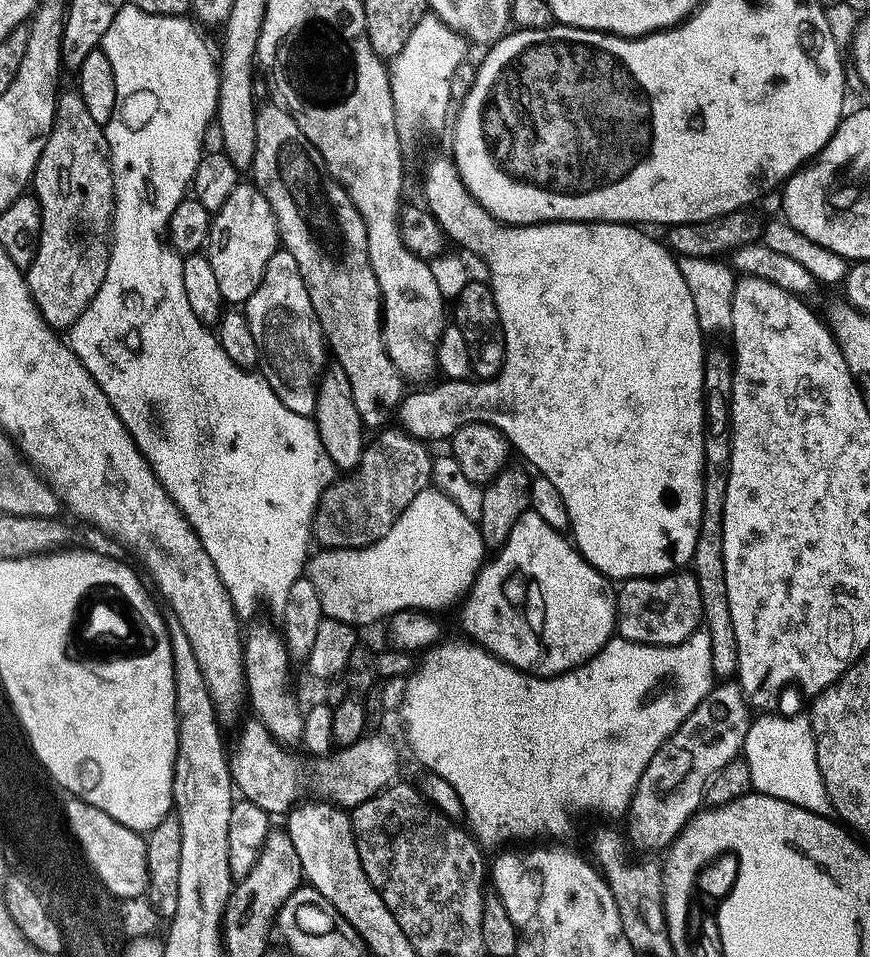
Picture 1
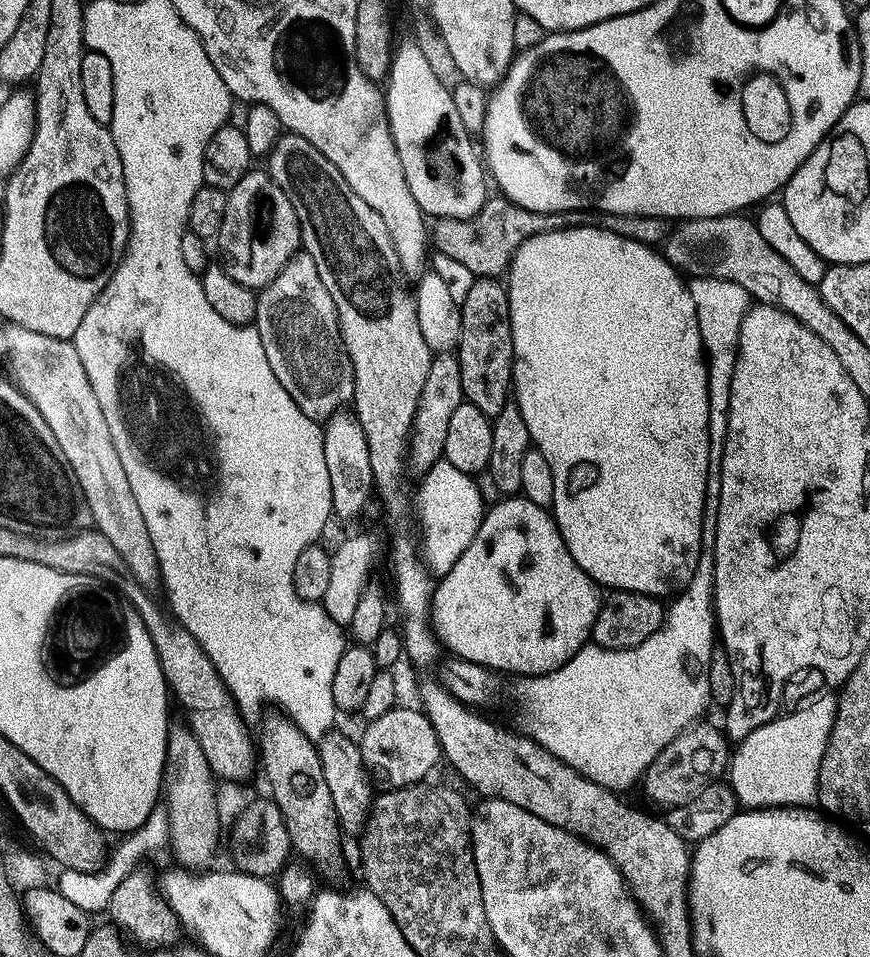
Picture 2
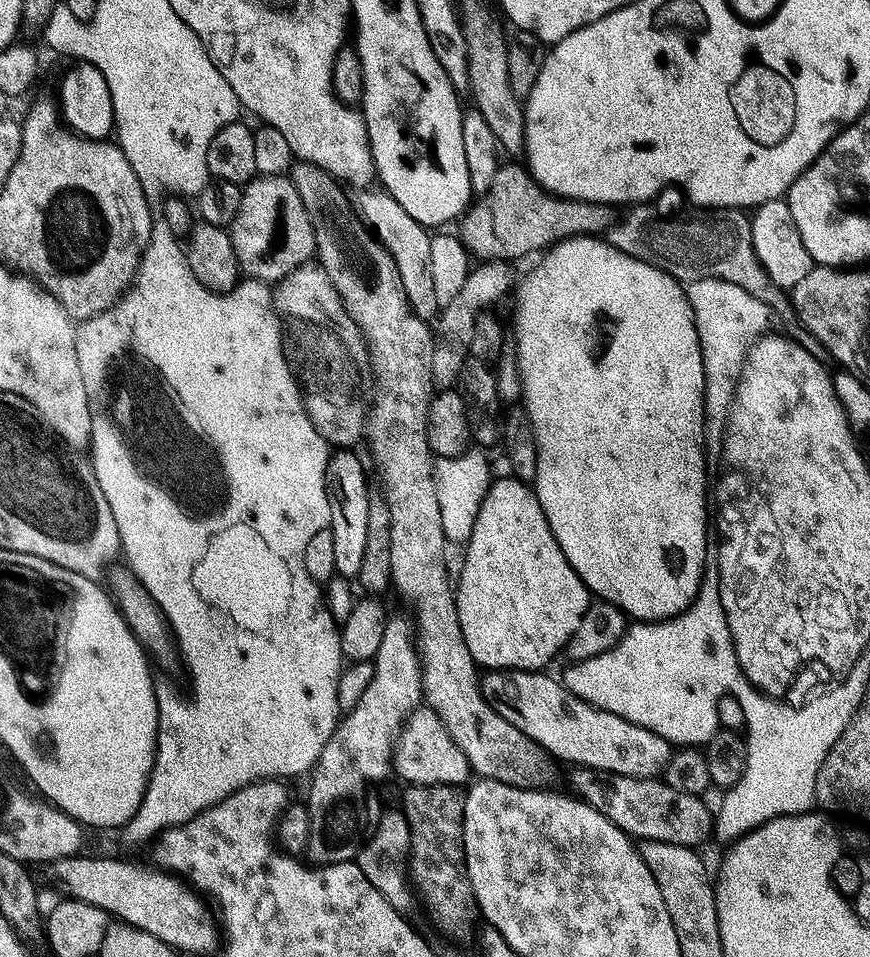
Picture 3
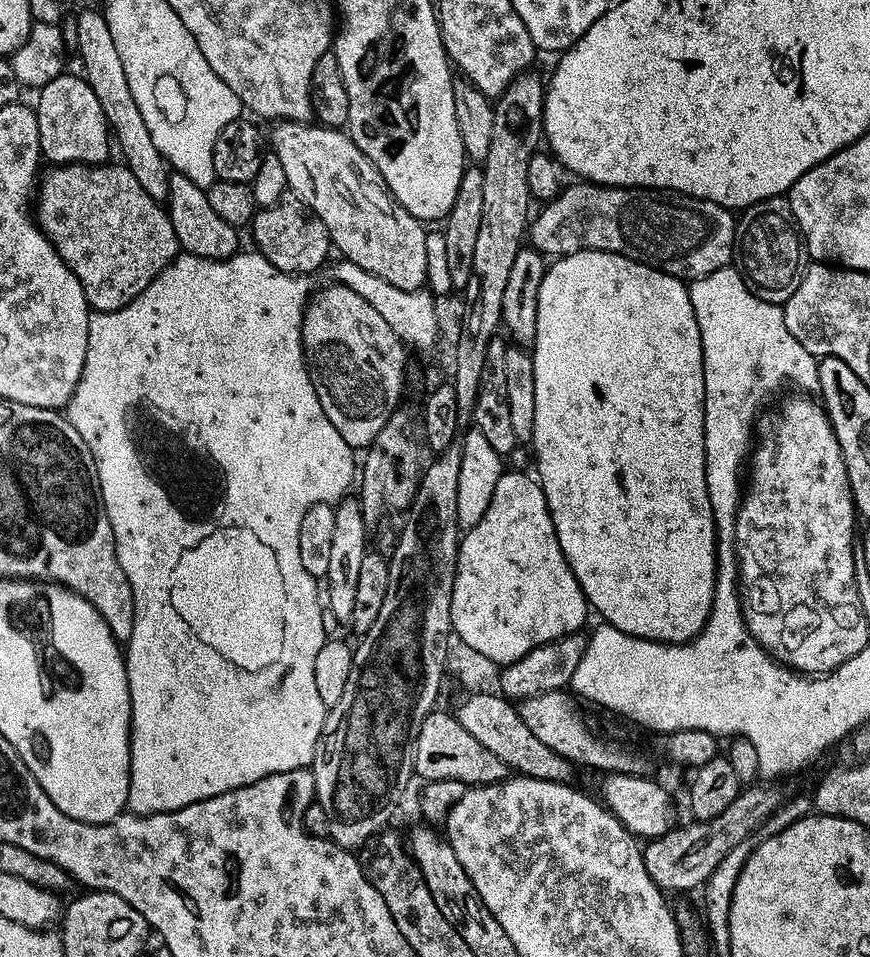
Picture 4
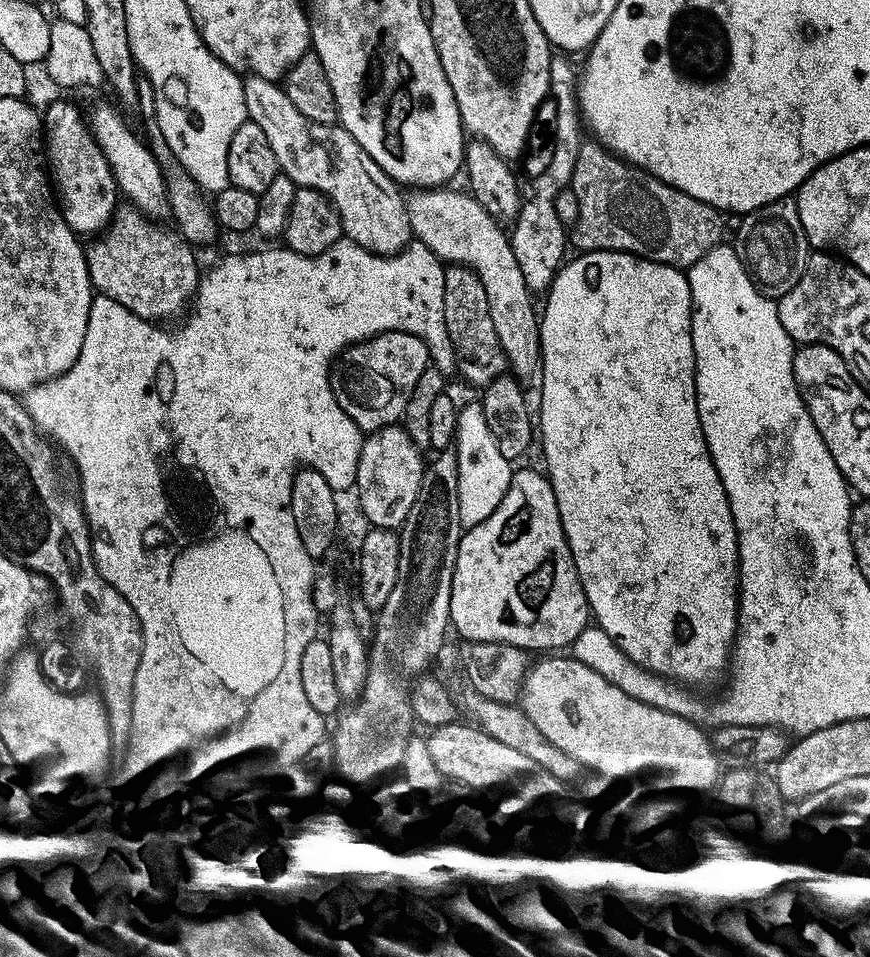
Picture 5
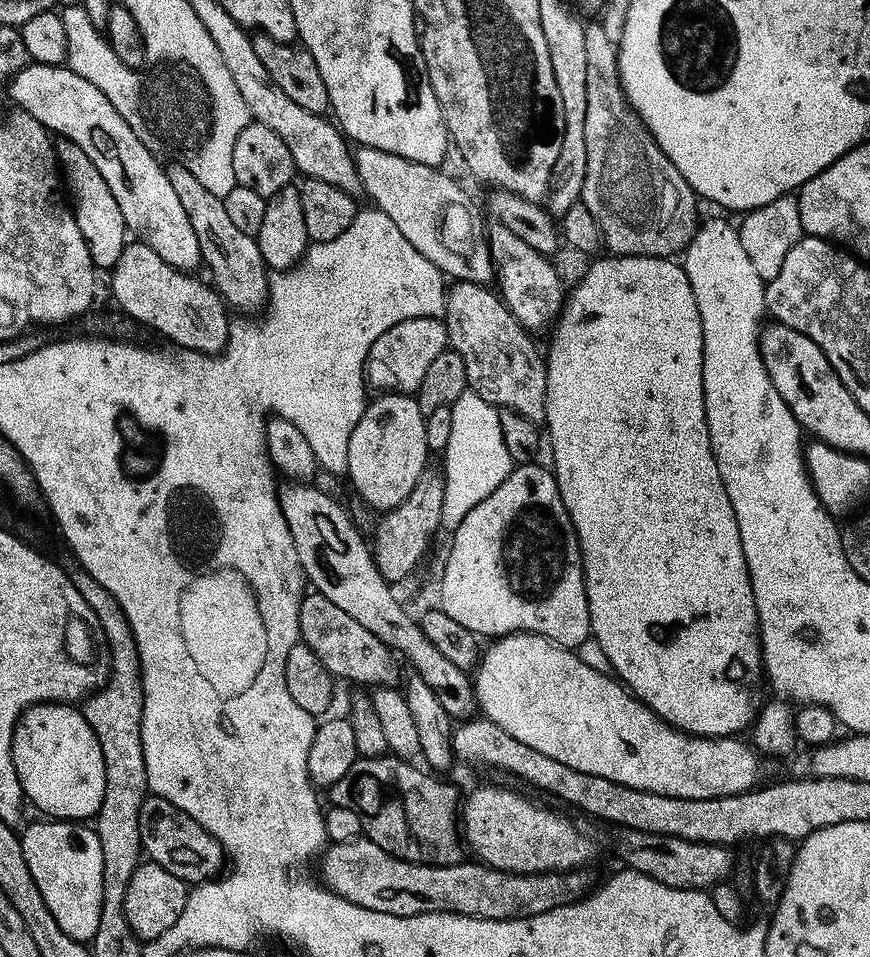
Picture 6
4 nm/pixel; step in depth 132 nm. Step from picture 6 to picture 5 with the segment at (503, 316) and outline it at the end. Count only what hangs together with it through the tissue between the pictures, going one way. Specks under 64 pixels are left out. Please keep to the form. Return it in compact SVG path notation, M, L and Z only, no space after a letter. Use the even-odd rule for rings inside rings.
M451 264L445 267L443 317L446 319L447 334L452 340L452 345L459 352L457 355L459 375L462 374L470 383L478 386L477 388L485 388L496 377L507 373L508 360L497 342L485 287L471 268L462 264Z

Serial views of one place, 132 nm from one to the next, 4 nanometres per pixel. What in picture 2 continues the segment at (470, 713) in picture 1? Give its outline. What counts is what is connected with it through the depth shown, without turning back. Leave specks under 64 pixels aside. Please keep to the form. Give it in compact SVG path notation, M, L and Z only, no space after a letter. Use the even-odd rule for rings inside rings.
M698 570L672 602L667 605L661 628L636 648L610 650L589 642L561 668L521 679L516 696L520 699L519 727L523 735L532 737L578 774L612 792L623 793L623 788L635 780L637 783L660 751L688 725L697 723L704 707L710 704L707 670L718 640L711 571Z

